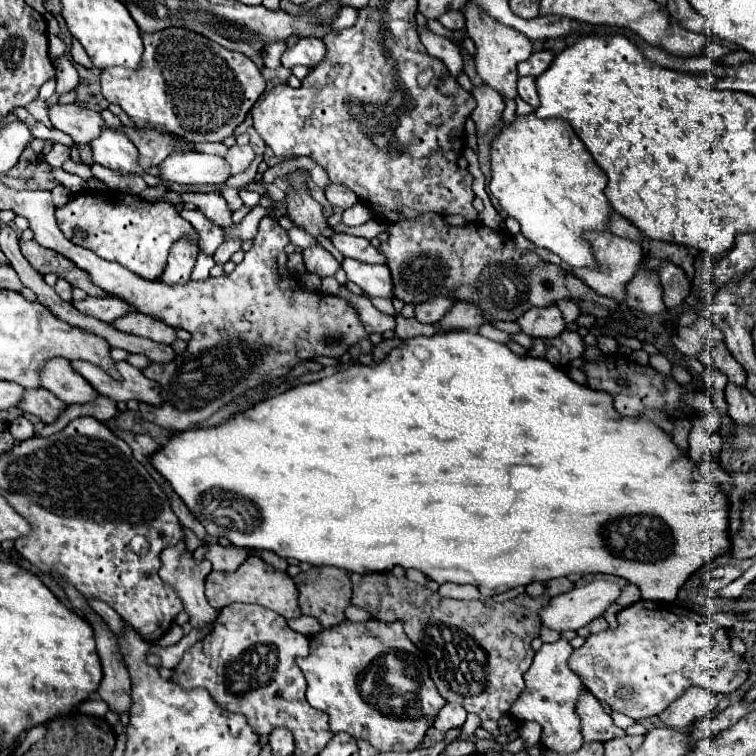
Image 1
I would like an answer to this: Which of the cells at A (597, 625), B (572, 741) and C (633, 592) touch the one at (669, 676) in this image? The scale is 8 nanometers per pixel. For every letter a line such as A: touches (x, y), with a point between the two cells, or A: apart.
A: touches (596, 633)
B: touches (574, 671)
C: touches (632, 603)

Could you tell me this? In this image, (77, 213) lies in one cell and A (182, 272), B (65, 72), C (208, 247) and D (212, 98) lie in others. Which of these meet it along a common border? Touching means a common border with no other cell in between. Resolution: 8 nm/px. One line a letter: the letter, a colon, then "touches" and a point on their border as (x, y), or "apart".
A: touches (171, 248)
B: apart
C: touches (191, 225)
D: apart

